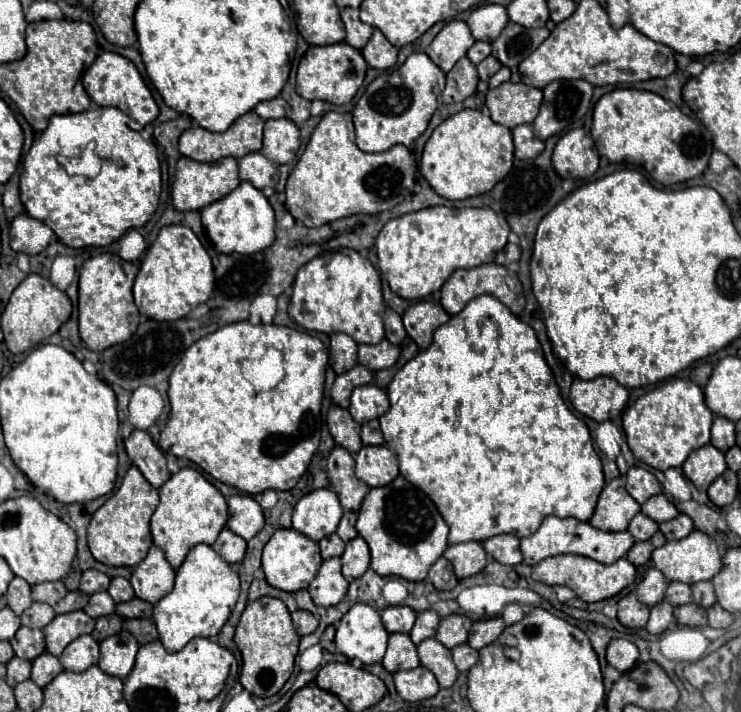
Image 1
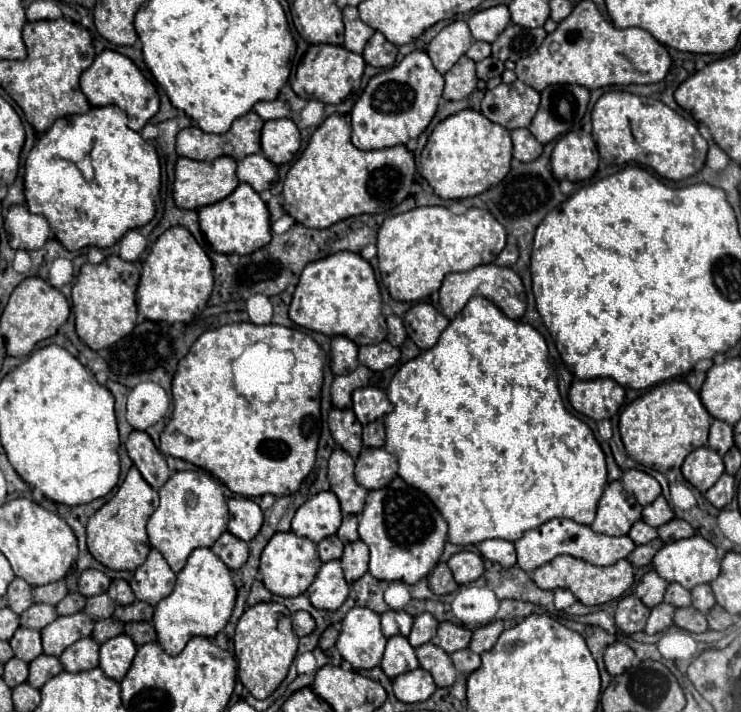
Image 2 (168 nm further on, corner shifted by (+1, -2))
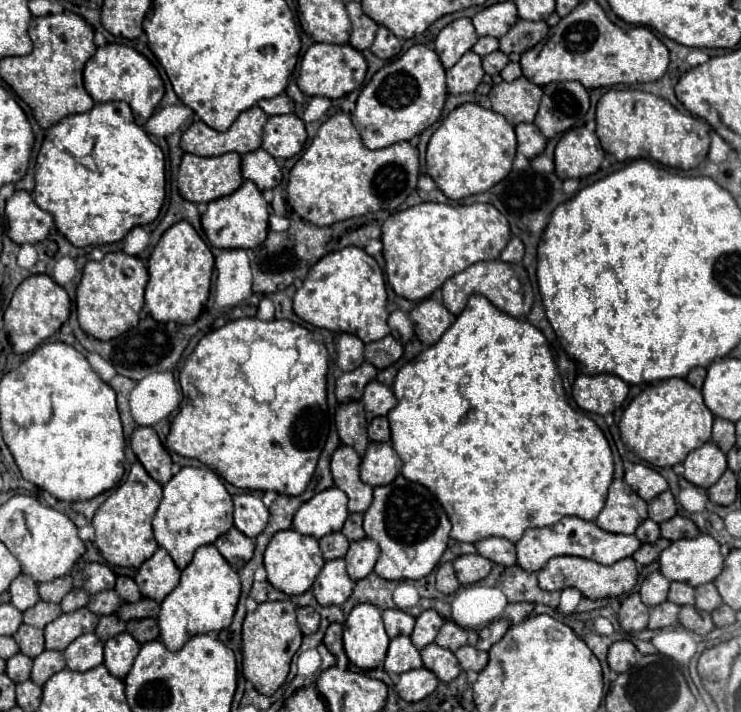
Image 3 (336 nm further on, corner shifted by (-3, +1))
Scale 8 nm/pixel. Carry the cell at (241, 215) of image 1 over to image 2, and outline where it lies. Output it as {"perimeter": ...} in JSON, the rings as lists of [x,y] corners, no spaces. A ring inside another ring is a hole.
{"perimeter":[[[239,183],[239,187],[223,201],[201,207],[199,225],[207,241],[213,245],[213,249],[225,255],[231,255],[231,253],[249,255],[271,241],[271,219],[269,219],[267,205],[247,183]]]}

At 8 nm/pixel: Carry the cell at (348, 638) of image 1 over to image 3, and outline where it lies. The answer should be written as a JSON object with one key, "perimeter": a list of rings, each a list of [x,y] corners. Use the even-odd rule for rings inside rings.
{"perimeter":[[[357,604],[343,624],[343,648],[347,658],[361,670],[383,664],[389,636],[385,634],[381,610],[373,604]]]}

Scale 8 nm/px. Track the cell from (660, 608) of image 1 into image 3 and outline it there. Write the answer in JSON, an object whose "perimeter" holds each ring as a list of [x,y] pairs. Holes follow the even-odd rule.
{"perimeter":[[[661,602],[657,606],[651,608],[651,616],[649,616],[649,630],[659,630],[659,628],[667,628],[677,624],[677,614],[679,614],[679,606],[673,602]]]}

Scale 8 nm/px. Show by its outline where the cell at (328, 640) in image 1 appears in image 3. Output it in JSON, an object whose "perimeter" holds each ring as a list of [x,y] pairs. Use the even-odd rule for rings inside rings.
{"perimeter":[[[331,624],[329,630],[325,632],[325,646],[329,648],[331,654],[337,654],[343,650],[343,640],[341,640],[341,634],[343,634],[343,626],[341,624]]]}

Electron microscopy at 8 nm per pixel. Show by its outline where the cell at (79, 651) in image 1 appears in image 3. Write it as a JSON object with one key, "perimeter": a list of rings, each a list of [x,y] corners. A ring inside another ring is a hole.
{"perimeter":[[[83,634],[63,652],[69,670],[85,672],[103,664],[103,642],[95,634]]]}

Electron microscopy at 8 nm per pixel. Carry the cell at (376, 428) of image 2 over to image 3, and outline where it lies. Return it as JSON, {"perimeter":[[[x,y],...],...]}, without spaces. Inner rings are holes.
{"perimeter":[[[373,418],[367,432],[369,432],[369,440],[373,440],[373,442],[389,442],[391,440],[387,418]]]}

